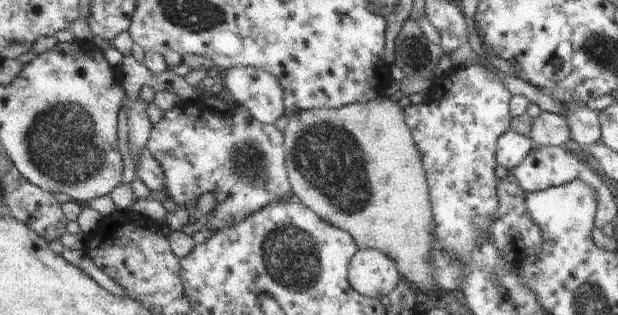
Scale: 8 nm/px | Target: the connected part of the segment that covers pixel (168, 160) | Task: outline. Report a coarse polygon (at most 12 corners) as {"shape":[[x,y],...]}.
{"shape":[[239,105],[165,111],[146,147],[174,231],[203,194],[211,235],[296,200],[284,132]]}

